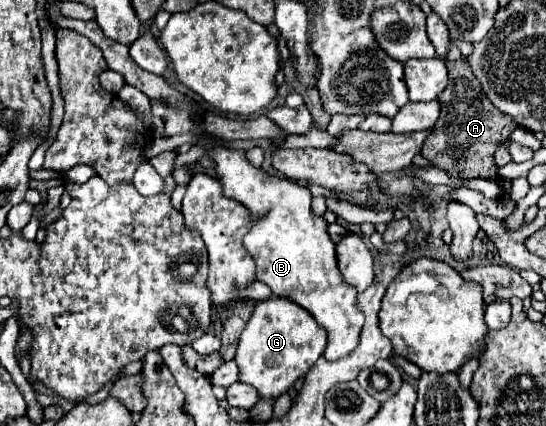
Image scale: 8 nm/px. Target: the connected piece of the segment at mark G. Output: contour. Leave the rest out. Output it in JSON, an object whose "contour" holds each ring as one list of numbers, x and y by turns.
{"contour":[[268,298,258,302,254,316,248,320,244,332,240,334,240,344,234,356,238,364,240,382,254,386,260,400,278,400,286,394,298,378,304,378,314,362,322,356,326,346,326,332,316,324,316,320,286,298]]}

